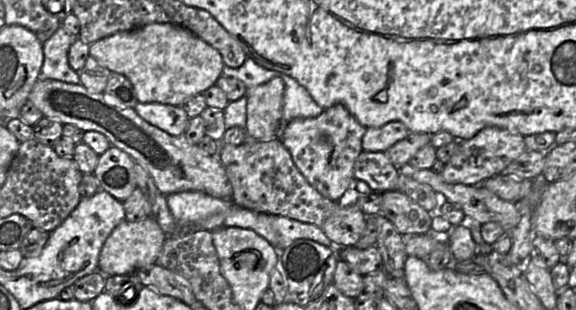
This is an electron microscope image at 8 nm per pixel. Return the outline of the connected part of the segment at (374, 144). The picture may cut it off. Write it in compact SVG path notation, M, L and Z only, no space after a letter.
M400 121L389 122L381 127L368 127L362 138L362 149L368 152L385 152L410 134Z

